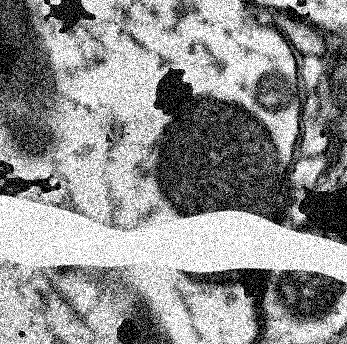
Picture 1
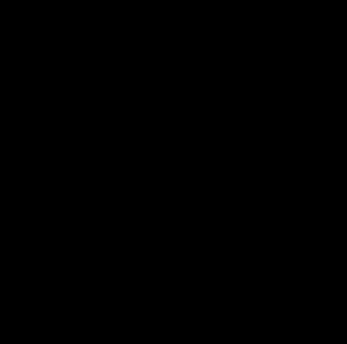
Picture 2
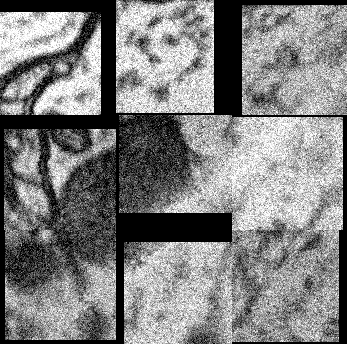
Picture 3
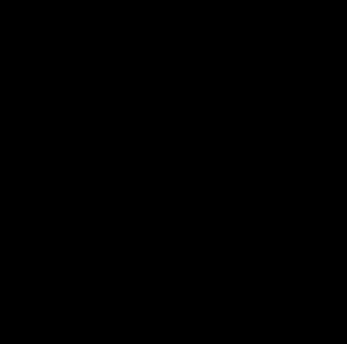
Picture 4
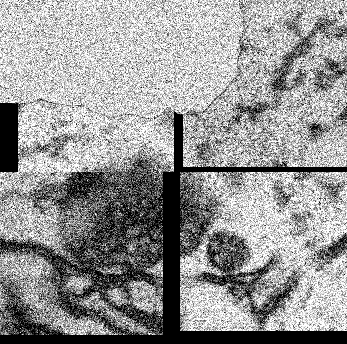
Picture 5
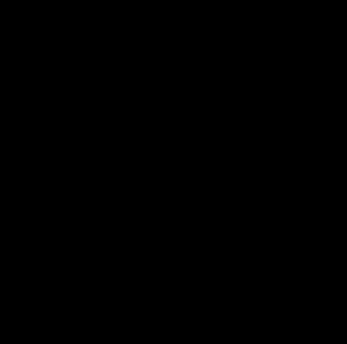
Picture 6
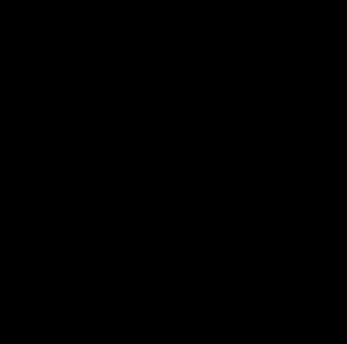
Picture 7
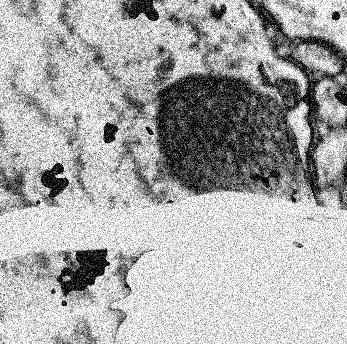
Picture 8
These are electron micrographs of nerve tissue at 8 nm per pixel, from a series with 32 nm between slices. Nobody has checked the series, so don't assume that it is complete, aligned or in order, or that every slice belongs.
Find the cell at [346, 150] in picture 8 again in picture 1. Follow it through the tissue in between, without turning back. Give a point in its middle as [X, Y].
[302, 178]

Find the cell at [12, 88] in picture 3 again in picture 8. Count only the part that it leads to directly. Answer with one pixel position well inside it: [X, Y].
[312, 56]

